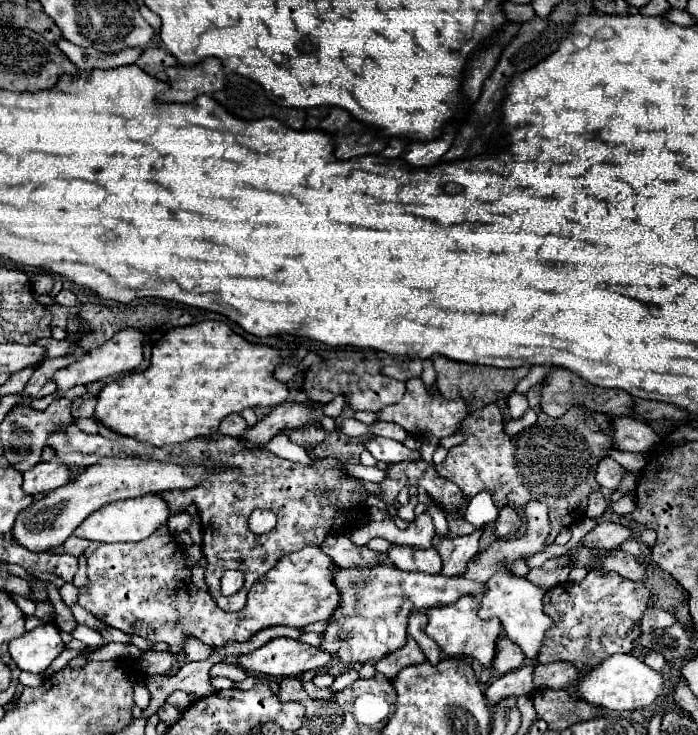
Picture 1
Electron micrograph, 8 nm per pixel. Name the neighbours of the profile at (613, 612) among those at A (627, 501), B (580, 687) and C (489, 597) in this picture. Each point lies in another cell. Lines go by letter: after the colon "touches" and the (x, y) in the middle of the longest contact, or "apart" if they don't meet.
A: apart
B: touches (605, 659)
C: touches (548, 629)

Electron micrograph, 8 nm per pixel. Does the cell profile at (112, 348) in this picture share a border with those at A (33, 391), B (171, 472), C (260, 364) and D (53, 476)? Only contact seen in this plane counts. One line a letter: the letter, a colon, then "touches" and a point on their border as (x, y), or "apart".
A: touches (61, 368)
B: apart
C: touches (123, 374)
D: apart

